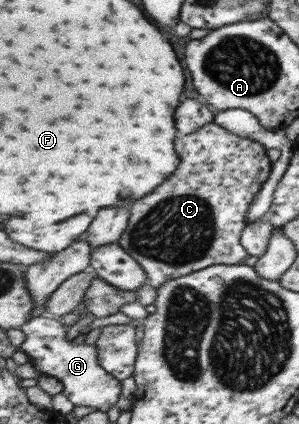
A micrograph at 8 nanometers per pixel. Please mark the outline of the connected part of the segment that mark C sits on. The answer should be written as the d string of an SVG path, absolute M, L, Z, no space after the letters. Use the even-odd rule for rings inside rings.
M213 122L202 125L191 135L179 137L175 147L179 147L178 170L147 199L139 199L139 203L135 203L131 223L118 242L142 265L149 277L149 285L156 290L161 289L167 281L185 277L205 267L235 265L248 257L239 244L240 233L247 224L247 208L268 178L271 164L266 149L260 143L228 132Z

